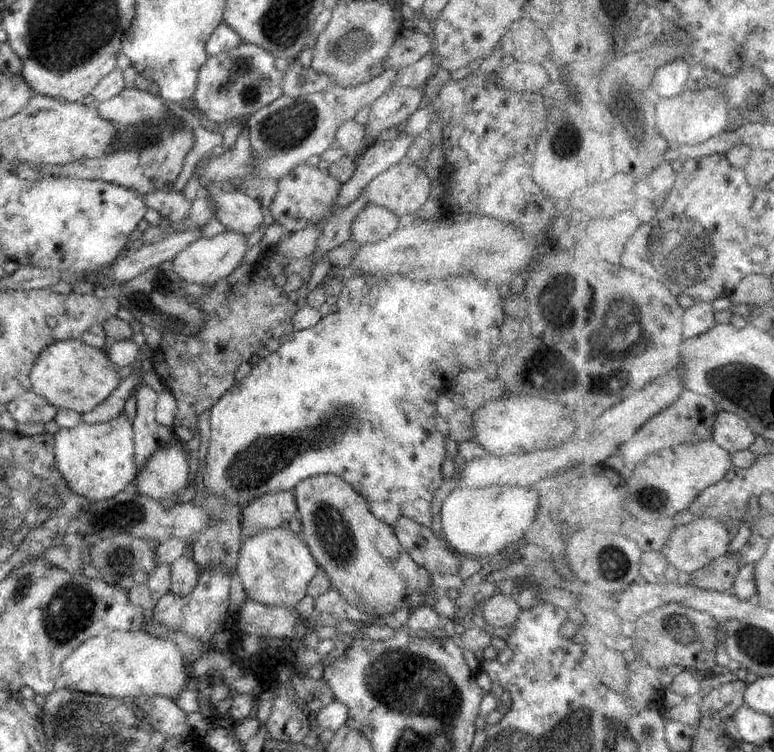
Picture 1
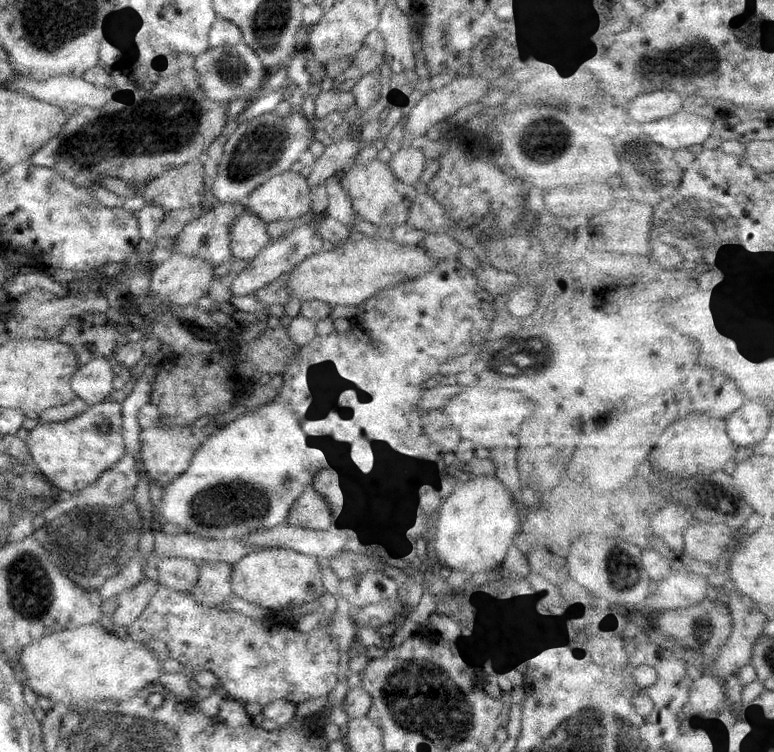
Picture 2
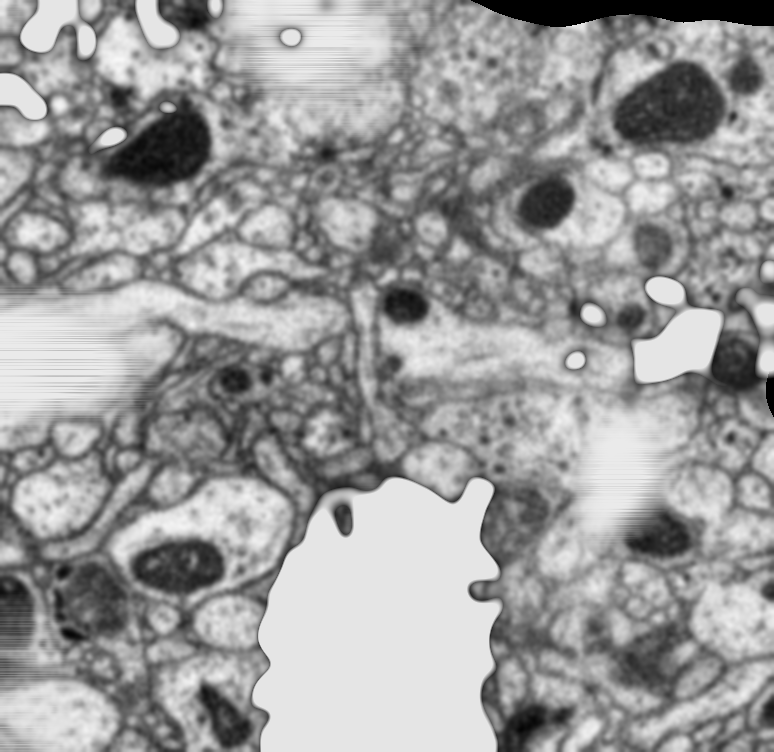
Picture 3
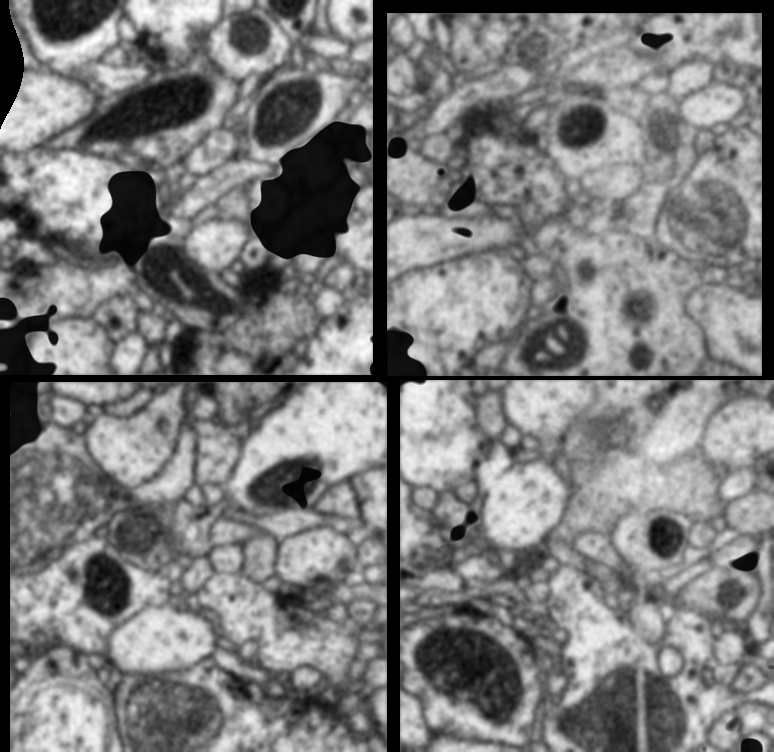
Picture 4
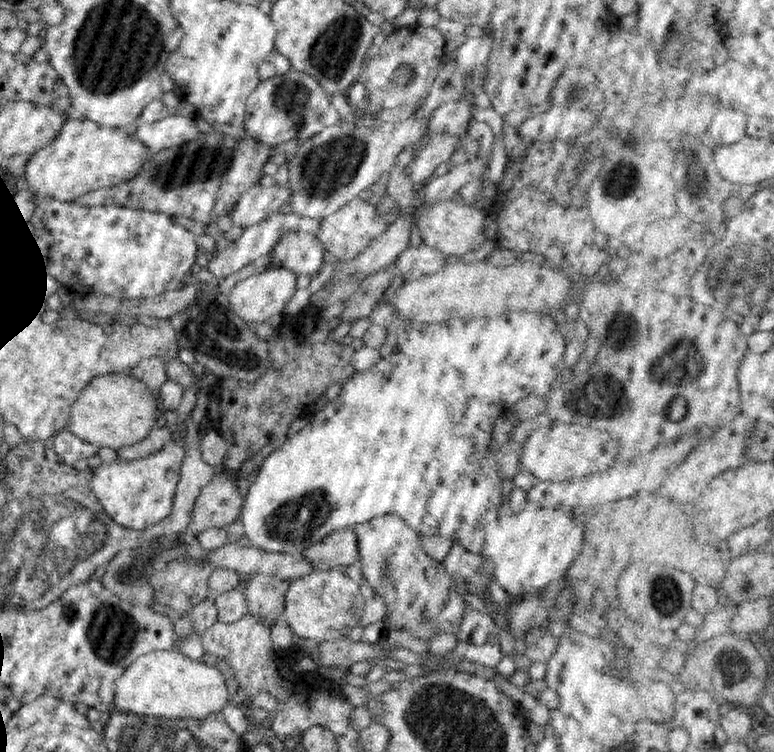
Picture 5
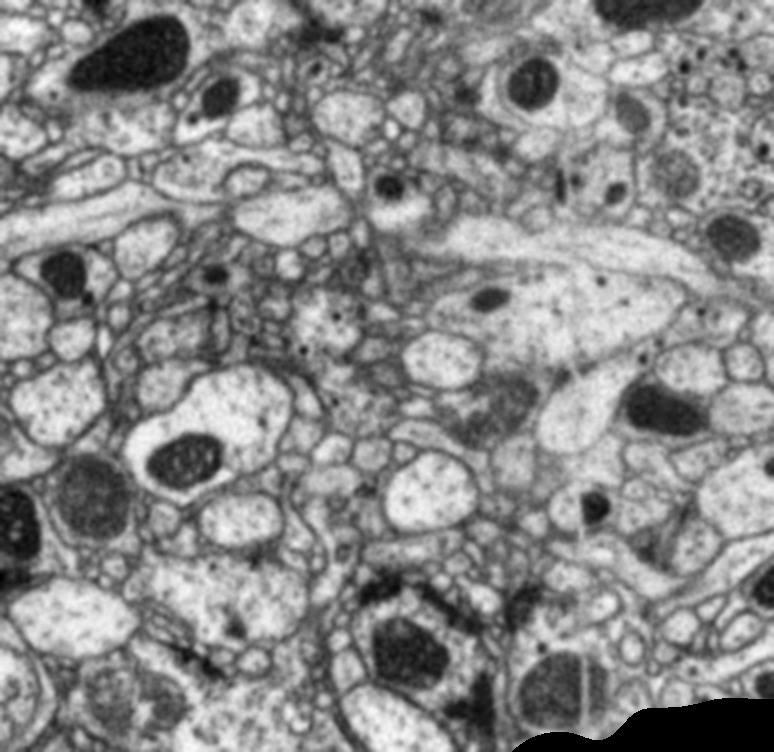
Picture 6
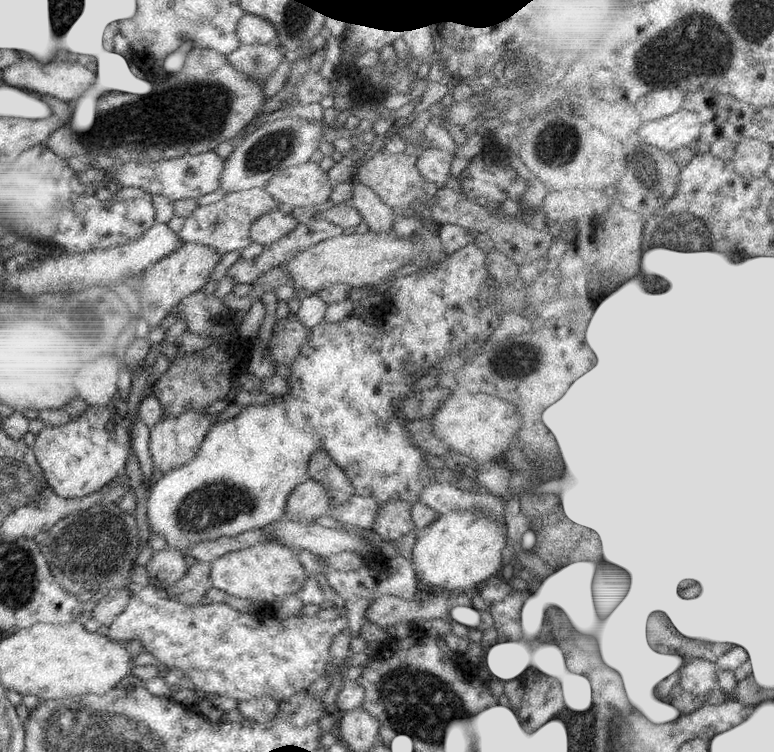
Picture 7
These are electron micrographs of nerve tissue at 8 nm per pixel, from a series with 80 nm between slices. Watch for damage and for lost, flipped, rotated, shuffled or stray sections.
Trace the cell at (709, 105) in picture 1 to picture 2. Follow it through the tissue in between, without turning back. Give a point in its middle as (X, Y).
(686, 130)

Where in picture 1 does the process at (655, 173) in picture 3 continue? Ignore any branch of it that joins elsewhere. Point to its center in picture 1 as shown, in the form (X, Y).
(672, 81)

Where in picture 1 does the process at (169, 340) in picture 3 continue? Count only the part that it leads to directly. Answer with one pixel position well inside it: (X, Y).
(204, 262)

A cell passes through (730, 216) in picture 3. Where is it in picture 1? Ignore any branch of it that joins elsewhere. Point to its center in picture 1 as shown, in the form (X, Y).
(763, 166)

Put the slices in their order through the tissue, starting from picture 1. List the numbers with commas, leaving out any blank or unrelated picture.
1, 5, 4, 2, 7, 6, 3

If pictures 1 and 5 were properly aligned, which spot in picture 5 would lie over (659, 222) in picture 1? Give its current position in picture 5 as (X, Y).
(726, 254)

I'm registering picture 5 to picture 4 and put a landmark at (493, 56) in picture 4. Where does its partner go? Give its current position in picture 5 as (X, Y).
(537, 101)

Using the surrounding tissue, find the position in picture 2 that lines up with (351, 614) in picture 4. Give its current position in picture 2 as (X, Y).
(324, 640)

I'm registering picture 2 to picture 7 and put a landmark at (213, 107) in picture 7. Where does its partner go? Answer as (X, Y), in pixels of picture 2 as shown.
(190, 109)

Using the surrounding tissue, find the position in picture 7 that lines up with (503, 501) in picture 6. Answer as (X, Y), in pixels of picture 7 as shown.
(522, 565)

